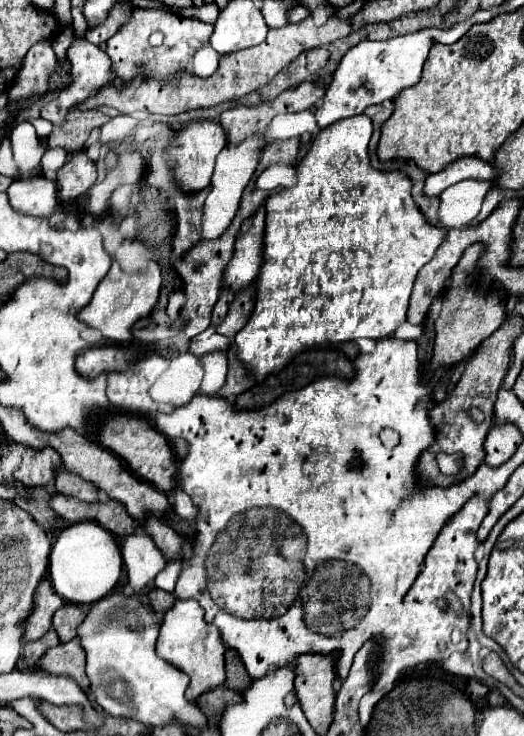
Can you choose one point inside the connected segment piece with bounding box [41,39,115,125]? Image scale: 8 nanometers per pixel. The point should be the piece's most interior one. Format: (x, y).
(90, 67)

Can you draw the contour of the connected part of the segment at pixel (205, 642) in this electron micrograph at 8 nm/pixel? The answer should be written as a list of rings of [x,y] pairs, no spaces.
[[[177,599],[175,605],[163,617],[161,633],[157,639],[157,655],[189,675],[191,683],[187,687],[185,697],[191,703],[195,703],[203,693],[225,685],[223,653],[225,653],[225,647],[221,641],[221,633],[219,629],[215,629],[215,625],[205,623],[203,609],[199,607],[199,603],[193,599],[189,601]]]

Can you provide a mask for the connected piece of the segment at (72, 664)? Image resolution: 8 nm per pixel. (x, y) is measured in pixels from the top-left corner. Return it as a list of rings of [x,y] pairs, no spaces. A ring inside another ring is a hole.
[[[75,637],[67,643],[51,647],[39,661],[43,671],[71,671],[81,673],[81,661],[85,661],[85,651],[81,641]]]

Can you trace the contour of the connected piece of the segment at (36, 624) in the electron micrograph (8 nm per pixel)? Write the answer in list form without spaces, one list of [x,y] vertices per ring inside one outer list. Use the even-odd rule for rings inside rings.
[[[43,581],[35,591],[35,603],[33,611],[25,621],[23,639],[25,641],[37,641],[51,629],[51,619],[57,609],[63,607],[63,599],[51,589],[49,581]]]

